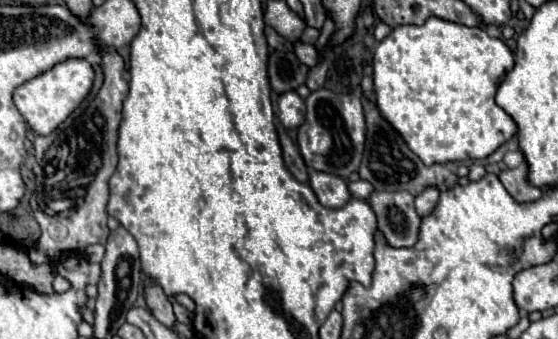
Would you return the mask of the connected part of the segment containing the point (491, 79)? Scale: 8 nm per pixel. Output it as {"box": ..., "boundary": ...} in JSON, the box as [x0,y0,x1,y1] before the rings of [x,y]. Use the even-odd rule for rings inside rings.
{"box":[372,17,518,165],"boundary":[[[430,17],[424,25],[400,25],[378,45],[372,65],[376,103],[384,119],[404,137],[424,165],[484,159],[512,139],[518,129],[514,119],[494,101],[498,83],[514,67],[514,55],[502,39],[490,37],[482,27],[466,27],[438,17]]]}

